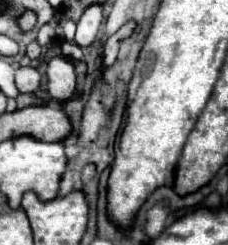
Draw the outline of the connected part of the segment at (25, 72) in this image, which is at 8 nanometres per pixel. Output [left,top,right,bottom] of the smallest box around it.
[16,67,40,93]

